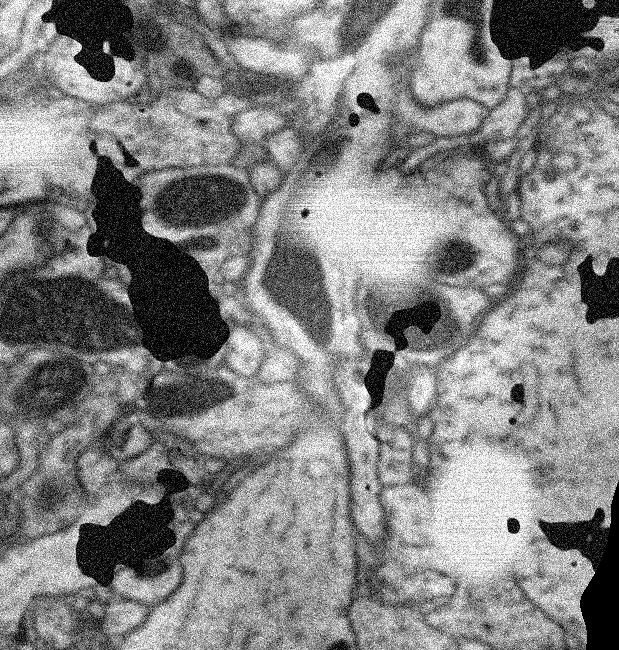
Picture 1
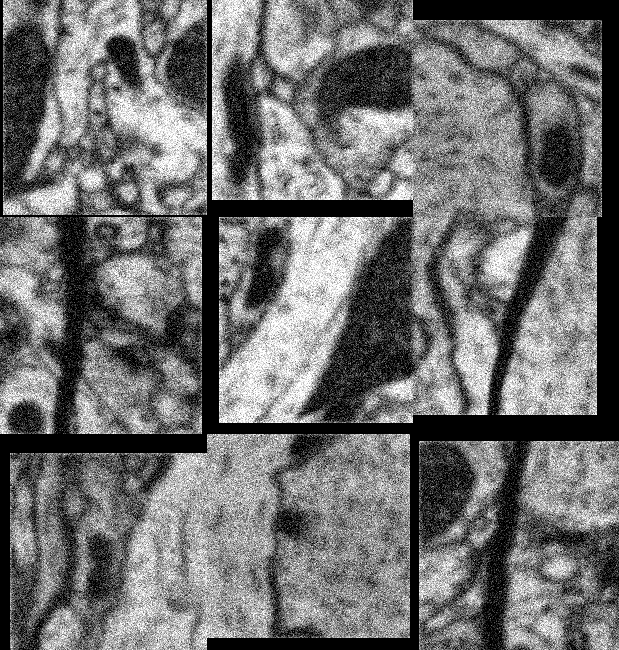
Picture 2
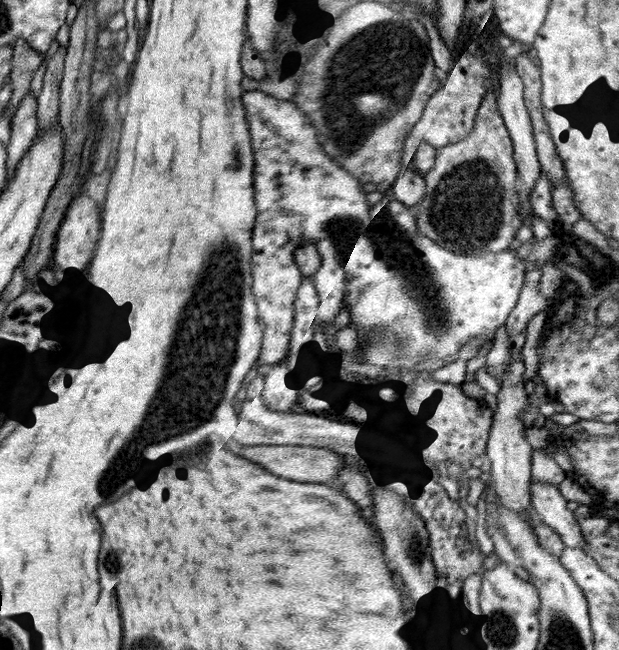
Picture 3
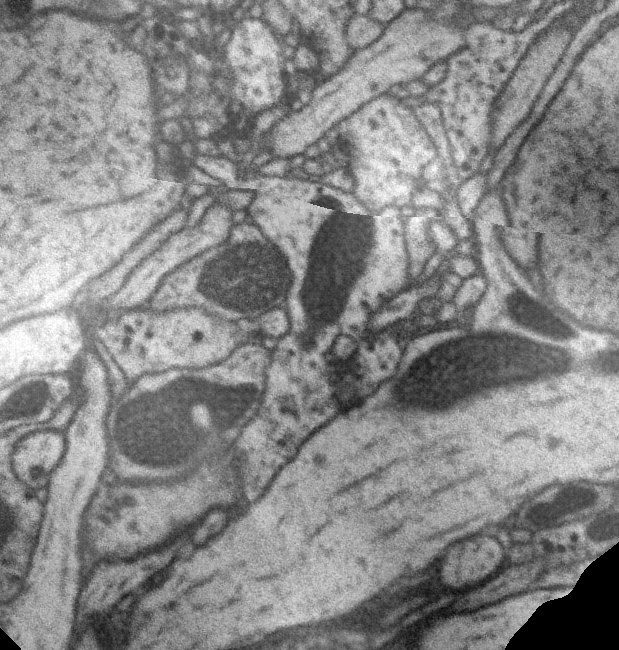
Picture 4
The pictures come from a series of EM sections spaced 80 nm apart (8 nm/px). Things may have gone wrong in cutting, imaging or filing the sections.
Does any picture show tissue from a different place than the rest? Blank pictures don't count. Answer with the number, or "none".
1

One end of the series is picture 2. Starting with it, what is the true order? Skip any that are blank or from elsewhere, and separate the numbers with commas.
2, 3, 4

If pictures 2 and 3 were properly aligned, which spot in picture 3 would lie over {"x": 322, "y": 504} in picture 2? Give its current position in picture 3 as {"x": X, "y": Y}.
{"x": 132, "y": 537}

